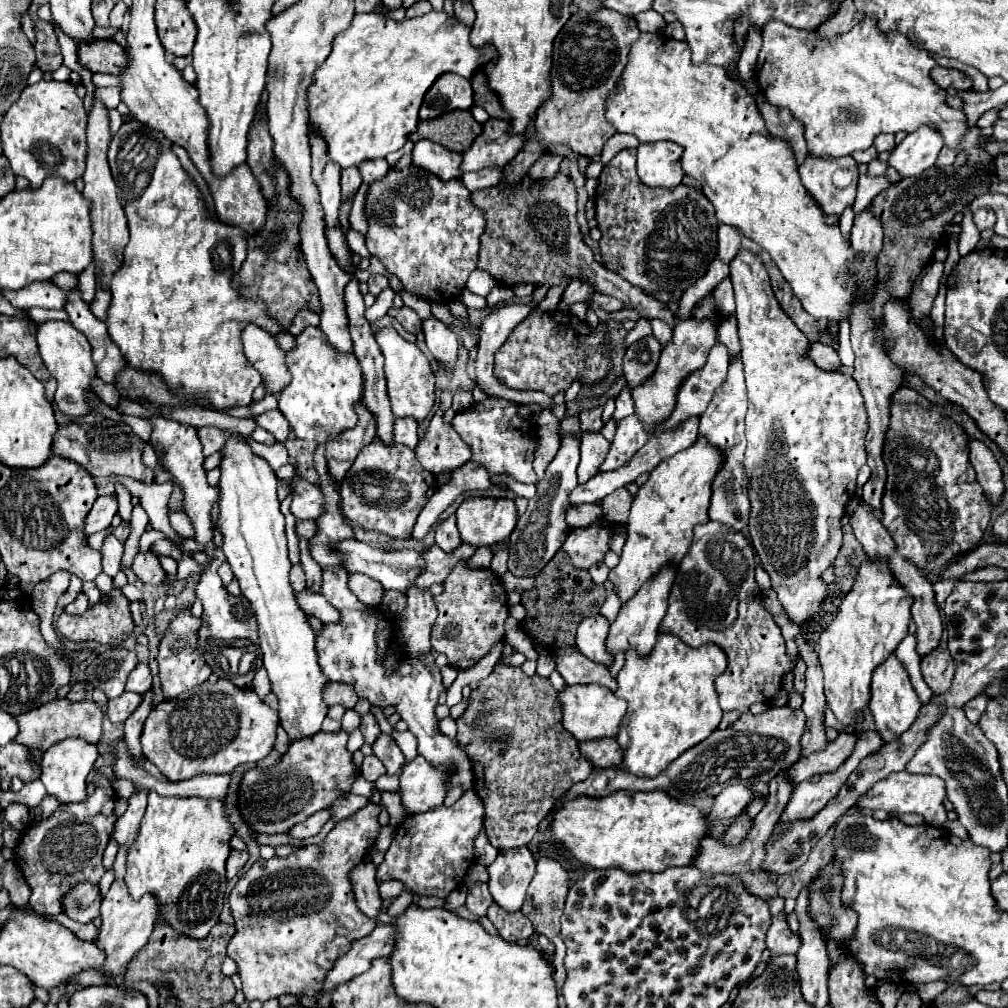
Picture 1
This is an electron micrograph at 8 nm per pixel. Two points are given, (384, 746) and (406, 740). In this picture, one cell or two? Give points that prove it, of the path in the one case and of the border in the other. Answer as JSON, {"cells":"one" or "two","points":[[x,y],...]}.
{"cells":"two","points":[[390,733],[392,738],[398,743],[407,761]]}

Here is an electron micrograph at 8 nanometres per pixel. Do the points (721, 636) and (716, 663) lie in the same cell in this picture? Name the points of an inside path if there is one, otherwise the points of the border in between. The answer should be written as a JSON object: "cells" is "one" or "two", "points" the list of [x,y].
{"cells":"two","points":[[667,634],[677,636],[688,646],[700,647],[706,644],[716,644],[726,654],[727,668],[715,681],[719,703],[723,712],[722,718]]}

